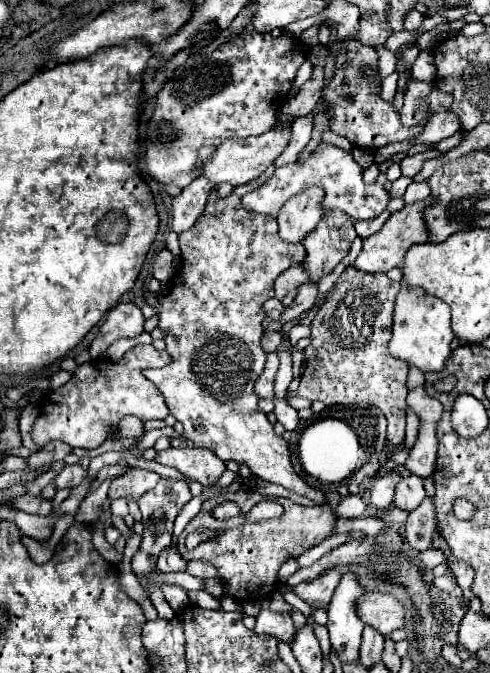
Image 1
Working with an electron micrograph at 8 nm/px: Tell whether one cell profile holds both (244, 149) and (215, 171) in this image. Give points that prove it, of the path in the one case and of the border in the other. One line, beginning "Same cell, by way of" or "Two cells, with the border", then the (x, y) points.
Same cell, by way of (227, 154)

